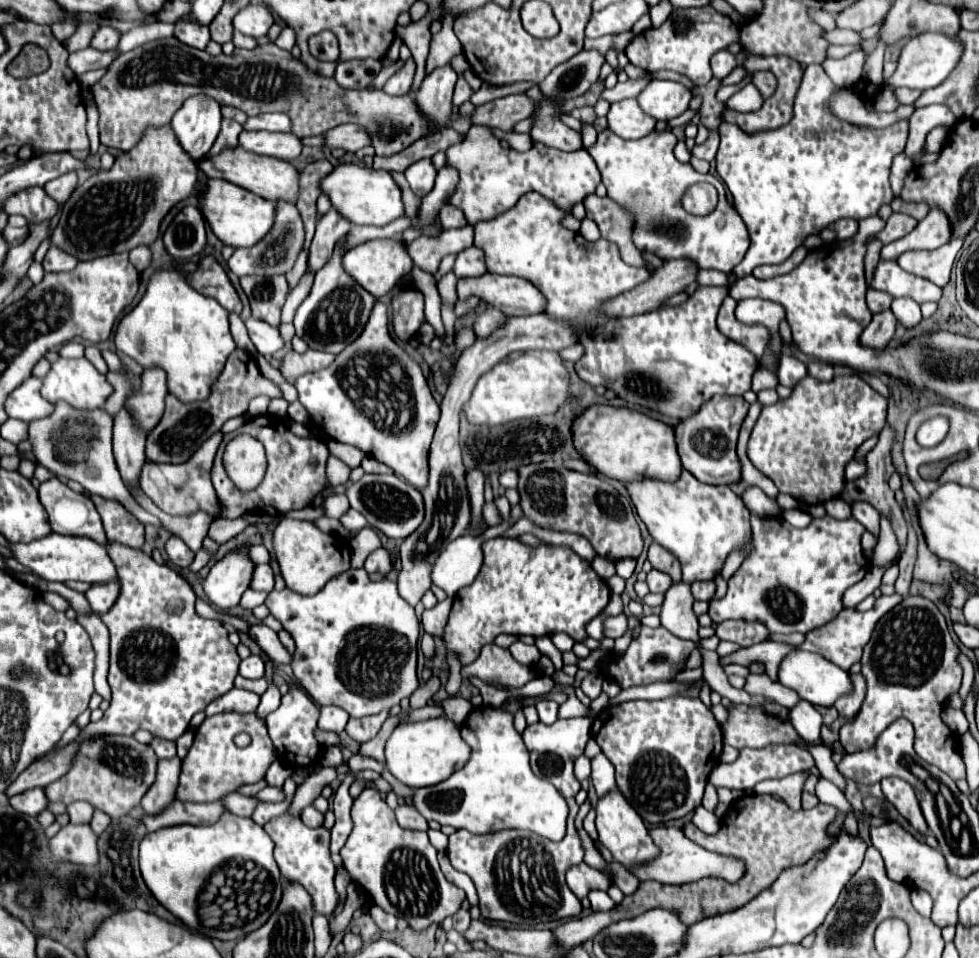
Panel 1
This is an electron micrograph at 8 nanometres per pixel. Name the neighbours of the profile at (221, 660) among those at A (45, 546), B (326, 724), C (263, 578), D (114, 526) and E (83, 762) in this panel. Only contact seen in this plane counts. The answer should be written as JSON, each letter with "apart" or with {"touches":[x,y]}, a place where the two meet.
{"A":{"touches":[112,561]},"B":"apart","C":"apart","D":{"touches":[123,544]},"E":{"touches":[78,750]}}

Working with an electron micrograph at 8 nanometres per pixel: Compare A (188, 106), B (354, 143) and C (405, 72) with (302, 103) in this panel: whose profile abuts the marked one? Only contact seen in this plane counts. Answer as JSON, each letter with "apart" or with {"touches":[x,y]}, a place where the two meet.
{"A":{"touches":[193,95]},"B":{"touches":[357,124]},"C":{"touches":[392,94]}}

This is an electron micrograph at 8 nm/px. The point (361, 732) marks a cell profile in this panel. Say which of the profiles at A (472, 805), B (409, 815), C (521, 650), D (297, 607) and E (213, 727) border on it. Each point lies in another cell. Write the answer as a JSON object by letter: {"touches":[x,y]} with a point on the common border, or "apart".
{"A":"apart","B":"apart","C":"apart","D":{"touches":[369,715]},"E":"apart"}

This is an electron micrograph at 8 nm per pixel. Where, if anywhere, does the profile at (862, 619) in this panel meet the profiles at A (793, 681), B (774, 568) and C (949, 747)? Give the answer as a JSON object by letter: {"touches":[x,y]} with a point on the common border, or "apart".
{"A":{"touches":[824,658]},"B":{"touches":[826,622]},"C":{"touches":[875,627]}}

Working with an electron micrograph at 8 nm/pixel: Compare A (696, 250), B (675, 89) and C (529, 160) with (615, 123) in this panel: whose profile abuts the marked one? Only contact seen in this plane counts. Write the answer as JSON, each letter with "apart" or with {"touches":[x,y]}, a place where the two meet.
{"A":{"touches":[628,138]},"B":{"touches":[644,110]},"C":"apart"}

